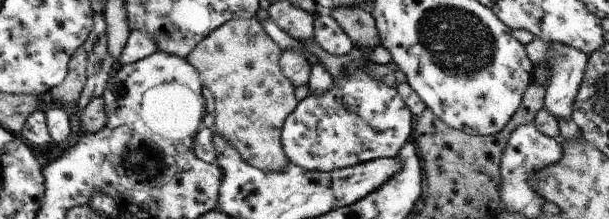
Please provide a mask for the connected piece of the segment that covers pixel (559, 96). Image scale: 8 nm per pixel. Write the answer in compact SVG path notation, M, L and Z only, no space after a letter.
M534 37L534 39L524 47L526 48L527 56L531 59L534 66L544 64L550 68L550 79L548 80L548 86L544 96L545 110L547 110L557 122L571 119L573 103L575 102L576 94L583 80L588 56L584 52L569 45L545 42L539 37Z

